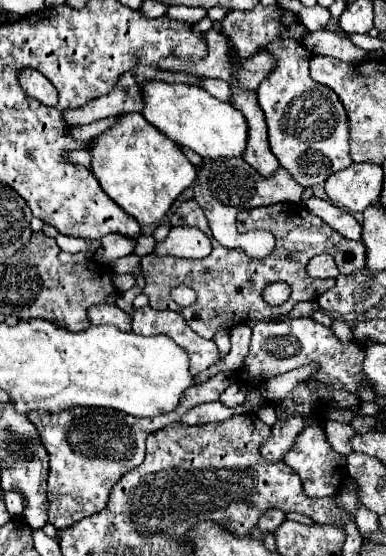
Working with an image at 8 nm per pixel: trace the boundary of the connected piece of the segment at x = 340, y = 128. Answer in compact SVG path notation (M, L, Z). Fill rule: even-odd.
M277 40L265 50L277 60L273 72L257 88L257 100L269 128L271 152L297 184L315 186L325 182L331 174L353 162L349 156L347 112L331 88L317 84L309 76L311 52L307 48L295 40Z

